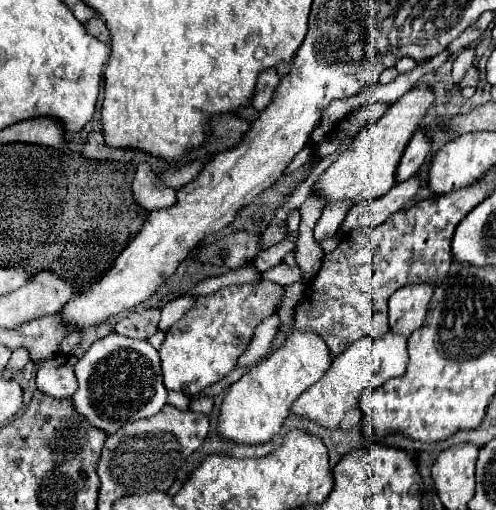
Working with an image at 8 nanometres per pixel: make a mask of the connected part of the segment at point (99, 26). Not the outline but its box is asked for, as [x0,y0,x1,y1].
[86,17,110,45]

